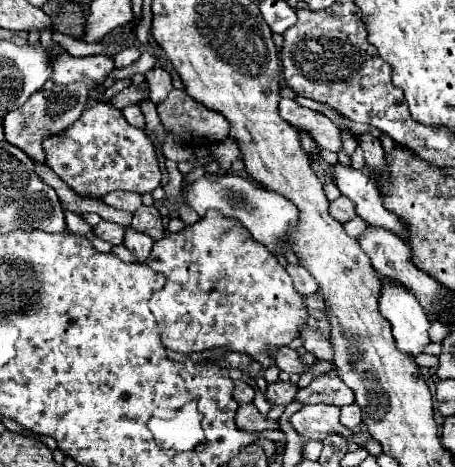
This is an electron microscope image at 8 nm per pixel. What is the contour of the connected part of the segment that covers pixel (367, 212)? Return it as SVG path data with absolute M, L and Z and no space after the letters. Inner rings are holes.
M340 162L332 166L334 170L334 184L338 186L340 194L350 198L354 202L356 214L380 228L386 228L390 232L394 232L396 236L404 238L404 224L396 214L390 214L384 206L382 206L382 196L376 188L376 182L366 176L360 170L342 166Z

